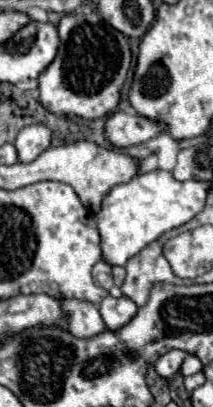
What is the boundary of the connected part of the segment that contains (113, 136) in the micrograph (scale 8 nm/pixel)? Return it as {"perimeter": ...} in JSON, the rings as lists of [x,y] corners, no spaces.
{"perimeter":[[[115,112],[105,120],[105,138],[117,148],[143,144],[163,132],[165,126],[151,122],[139,114]]]}

